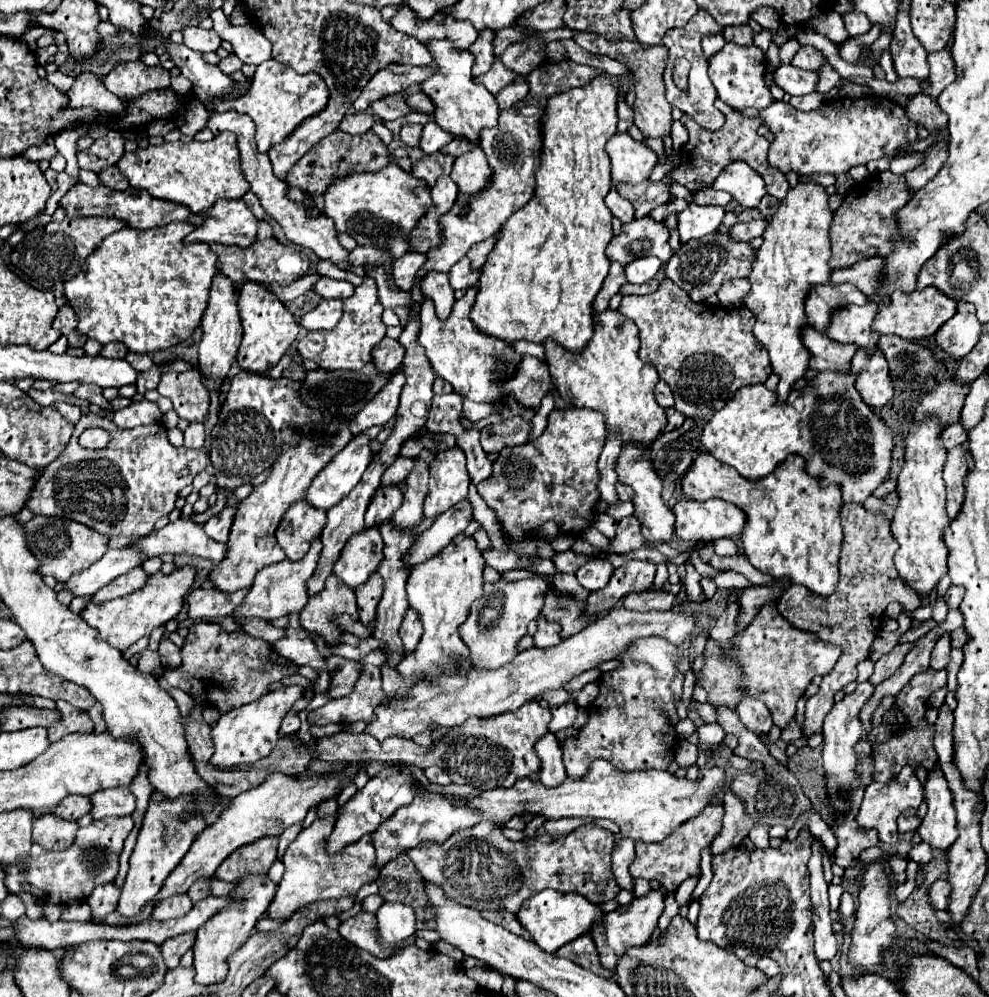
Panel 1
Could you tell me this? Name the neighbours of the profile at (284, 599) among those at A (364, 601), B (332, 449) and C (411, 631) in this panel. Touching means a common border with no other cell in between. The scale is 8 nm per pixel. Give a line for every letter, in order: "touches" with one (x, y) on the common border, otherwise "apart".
A: apart
B: touches (263, 568)
C: apart

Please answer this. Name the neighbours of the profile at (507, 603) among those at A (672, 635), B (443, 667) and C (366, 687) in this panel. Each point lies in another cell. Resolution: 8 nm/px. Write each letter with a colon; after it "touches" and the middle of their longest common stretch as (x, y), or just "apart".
A: touches (497, 668)
B: touches (464, 621)
C: apart

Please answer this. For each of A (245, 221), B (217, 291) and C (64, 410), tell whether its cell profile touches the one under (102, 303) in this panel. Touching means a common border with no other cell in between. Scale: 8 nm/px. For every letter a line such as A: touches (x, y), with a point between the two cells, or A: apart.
A: touches (192, 242)
B: touches (207, 300)
C: apart

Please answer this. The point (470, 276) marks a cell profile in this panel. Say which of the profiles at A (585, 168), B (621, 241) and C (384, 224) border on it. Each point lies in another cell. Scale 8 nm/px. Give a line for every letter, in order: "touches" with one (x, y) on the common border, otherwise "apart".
A: touches (480, 276)
B: apart
C: apart

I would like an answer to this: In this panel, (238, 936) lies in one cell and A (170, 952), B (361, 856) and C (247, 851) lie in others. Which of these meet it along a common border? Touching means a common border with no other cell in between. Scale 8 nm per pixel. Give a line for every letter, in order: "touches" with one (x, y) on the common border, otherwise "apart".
A: touches (194, 941)
B: touches (273, 897)
C: touches (250, 874)

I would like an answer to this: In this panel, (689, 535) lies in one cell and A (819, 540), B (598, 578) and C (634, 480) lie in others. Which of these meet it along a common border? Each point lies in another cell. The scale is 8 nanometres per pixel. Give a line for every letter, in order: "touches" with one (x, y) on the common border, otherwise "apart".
A: touches (723, 500)
B: apart
C: touches (674, 523)

